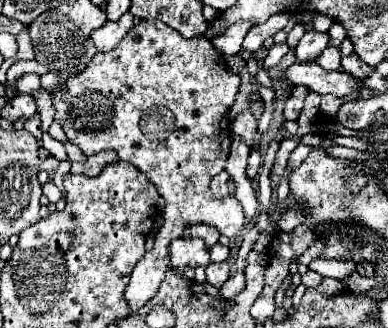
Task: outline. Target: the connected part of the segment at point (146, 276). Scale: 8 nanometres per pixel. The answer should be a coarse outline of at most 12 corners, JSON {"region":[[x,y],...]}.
{"region":[[135,24],[53,94],[87,156],[115,150],[165,200],[137,312],[197,222],[233,238],[225,170],[239,76],[205,36]]}

